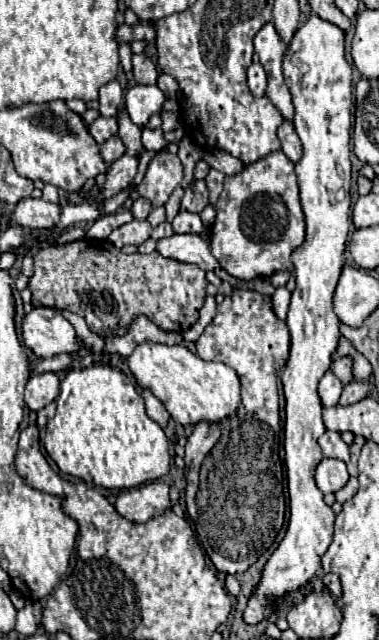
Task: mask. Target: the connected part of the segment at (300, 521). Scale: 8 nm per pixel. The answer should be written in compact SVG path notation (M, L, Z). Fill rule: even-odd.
M311 16L293 36L287 56L283 60L285 82L293 96L295 116L293 124L303 142L303 156L295 164L299 180L301 206L307 222L305 240L291 254L295 266L297 288L291 294L287 312L287 326L291 332L291 356L281 374L285 390L285 466L289 488L289 528L267 566L263 568L261 584L257 586L245 610L245 622L255 624L271 614L271 600L285 592L297 590L321 572L321 556L333 540L335 514L323 502L323 492L315 484L315 468L323 460L317 444L325 432L321 418L323 404L319 400L317 384L331 368L331 354L339 346L339 318L333 312L333 294L345 264L345 240L349 232L351 206L351 100L353 80L351 66L343 52L345 34L335 24Z

